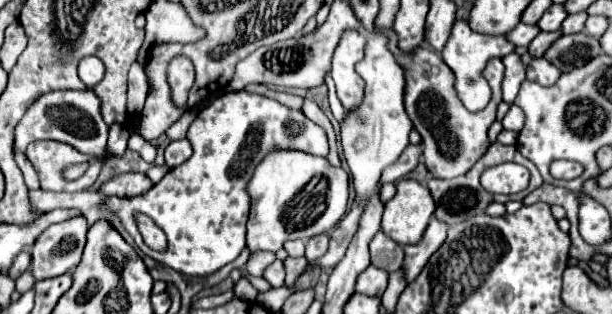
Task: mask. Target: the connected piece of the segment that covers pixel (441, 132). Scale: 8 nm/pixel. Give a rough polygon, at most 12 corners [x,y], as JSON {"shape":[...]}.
{"shape":[[388,48],[405,70],[405,110],[435,178],[467,172],[489,148],[503,62],[483,77],[491,102],[469,112],[429,48]]}

